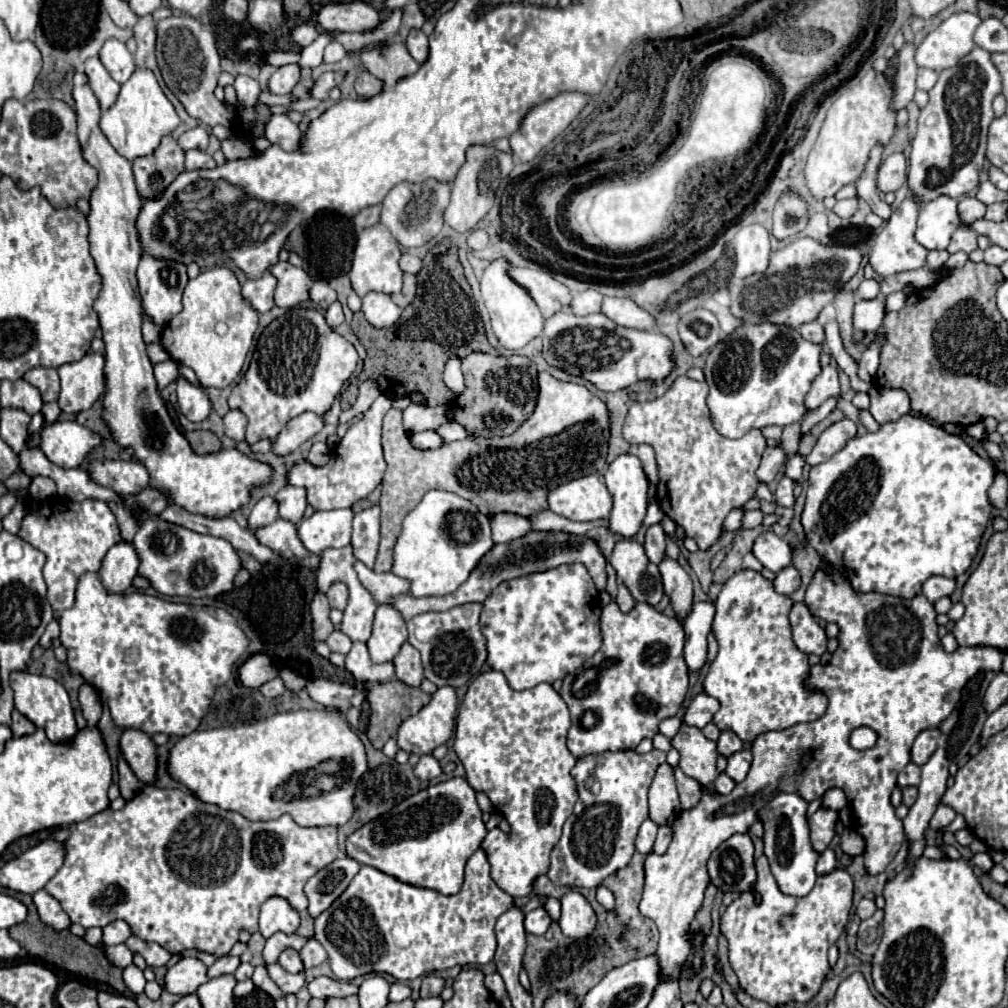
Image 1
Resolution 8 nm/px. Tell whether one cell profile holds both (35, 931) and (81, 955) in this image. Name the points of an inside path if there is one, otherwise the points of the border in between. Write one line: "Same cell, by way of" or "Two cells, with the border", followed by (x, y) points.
Same cell, by way of (59, 943)

